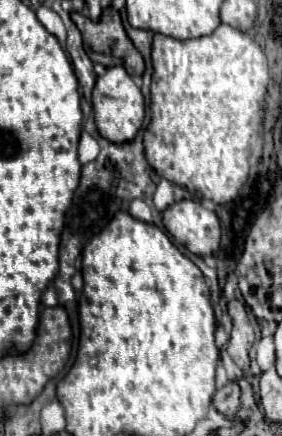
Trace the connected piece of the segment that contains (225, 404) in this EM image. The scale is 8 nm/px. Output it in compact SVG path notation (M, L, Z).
M230 382L224 388L216 390L214 406L218 408L218 412L234 416L240 410L240 386L238 386L238 382Z

